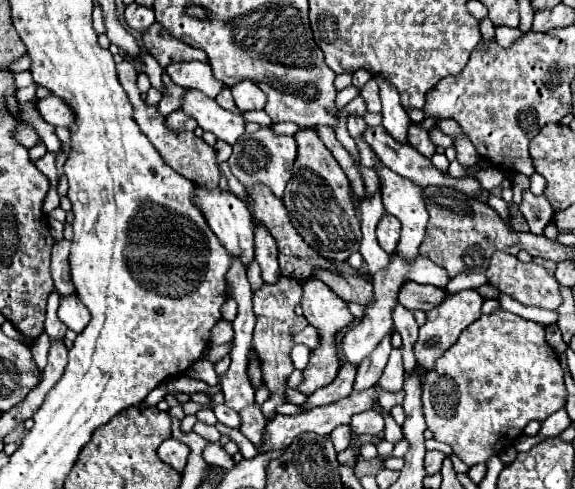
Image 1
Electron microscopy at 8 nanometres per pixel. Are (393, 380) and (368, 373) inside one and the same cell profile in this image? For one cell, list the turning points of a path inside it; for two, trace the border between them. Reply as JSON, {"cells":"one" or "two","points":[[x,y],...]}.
{"cells":"two","points":[[377,383],[389,361],[392,349]]}

